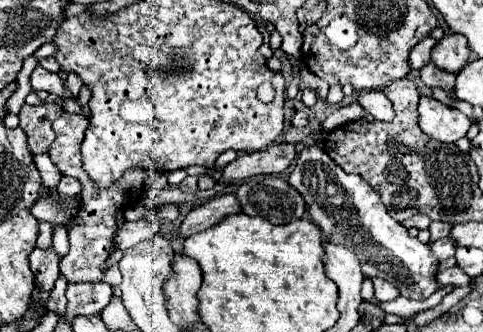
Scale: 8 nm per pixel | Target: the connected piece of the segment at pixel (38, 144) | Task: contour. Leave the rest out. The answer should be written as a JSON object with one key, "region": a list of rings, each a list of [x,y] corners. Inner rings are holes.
{"region":[[[47,100],[43,106],[35,108],[29,104],[21,106],[19,112],[19,126],[27,134],[29,150],[33,156],[37,154],[47,154],[51,142],[55,140],[55,132],[51,128],[51,122],[63,114],[61,106],[55,104],[53,100]]]}

